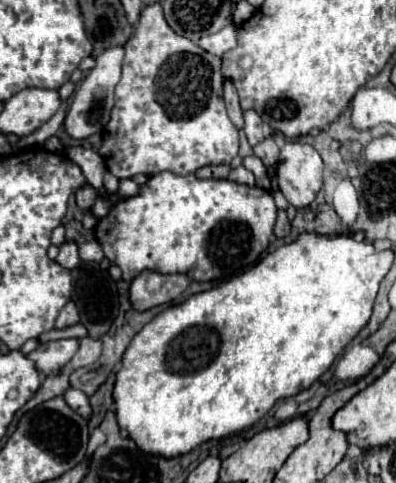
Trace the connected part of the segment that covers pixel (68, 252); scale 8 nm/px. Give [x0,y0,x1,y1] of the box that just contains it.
[57,241,79,269]

